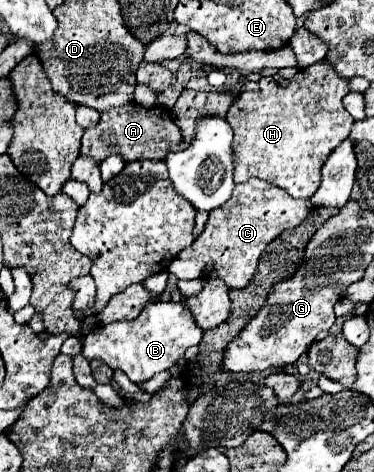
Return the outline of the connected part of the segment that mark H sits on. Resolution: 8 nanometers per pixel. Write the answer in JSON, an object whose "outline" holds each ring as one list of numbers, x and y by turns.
{"outline":[[316,62,298,72,294,80,286,88,282,88,274,78,260,78,258,92,242,92,238,100,230,106,226,120,234,130,234,182,246,182,248,178,256,176,278,188,284,188,296,200,308,200,320,186,322,180,322,166,328,154,348,138,352,130,352,116,346,112,342,98,348,94,348,80,340,78,330,66,324,62]]}

